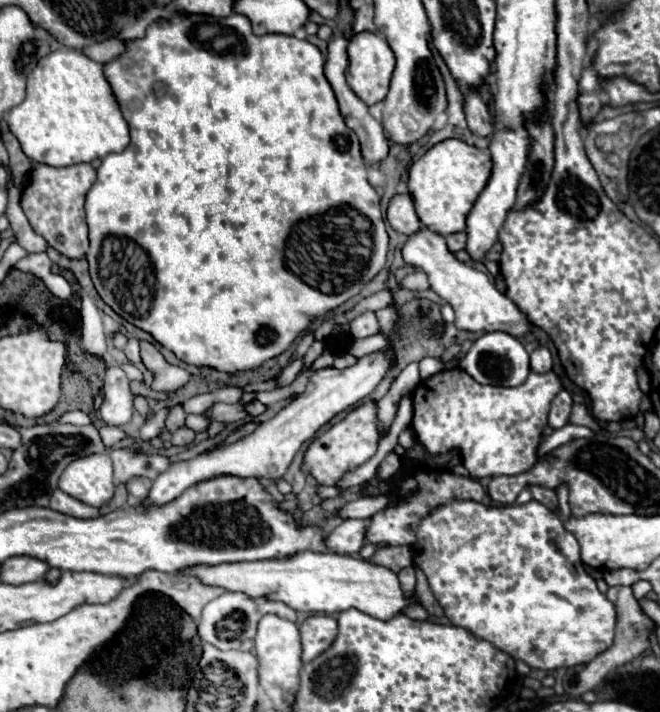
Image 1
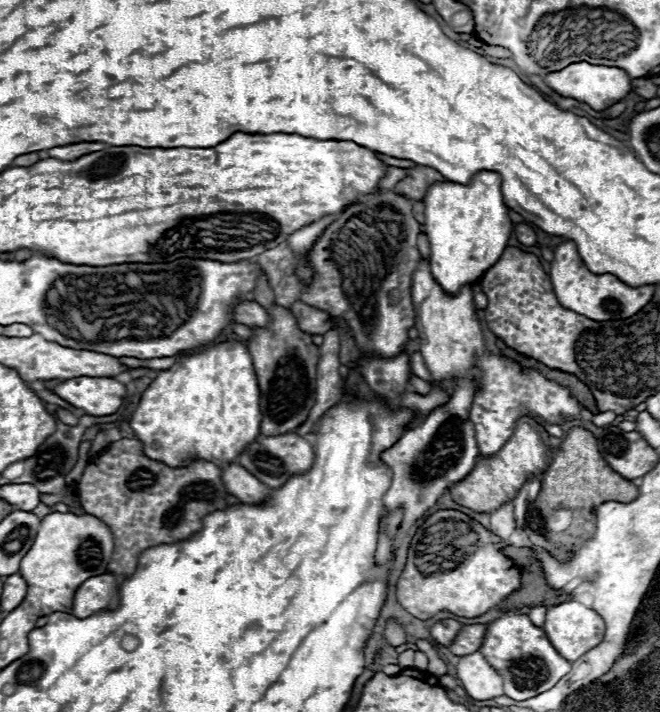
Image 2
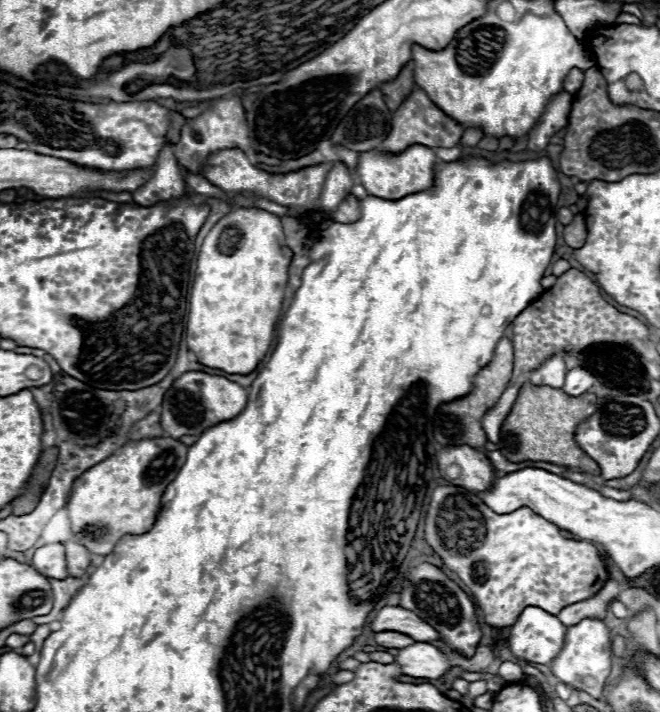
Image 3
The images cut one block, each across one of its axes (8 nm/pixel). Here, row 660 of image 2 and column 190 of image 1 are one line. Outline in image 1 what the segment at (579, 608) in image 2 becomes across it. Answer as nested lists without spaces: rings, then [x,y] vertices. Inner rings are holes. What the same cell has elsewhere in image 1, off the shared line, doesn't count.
[[[298,552],[298,556],[288,556],[282,560],[256,560],[256,562],[234,562],[218,566],[194,566],[184,570],[184,574],[198,576],[204,584],[222,586],[232,592],[244,592],[252,598],[264,596],[268,600],[280,600],[298,612],[324,612],[338,614],[356,608],[380,620],[390,620],[400,614],[408,604],[416,600],[406,600],[398,578],[392,570],[374,566],[368,560],[352,558],[346,554],[330,552]]]

